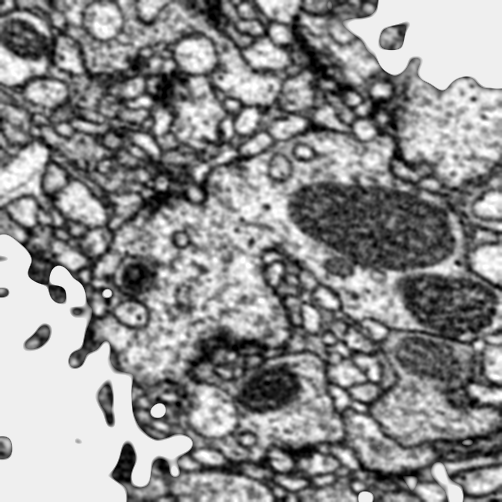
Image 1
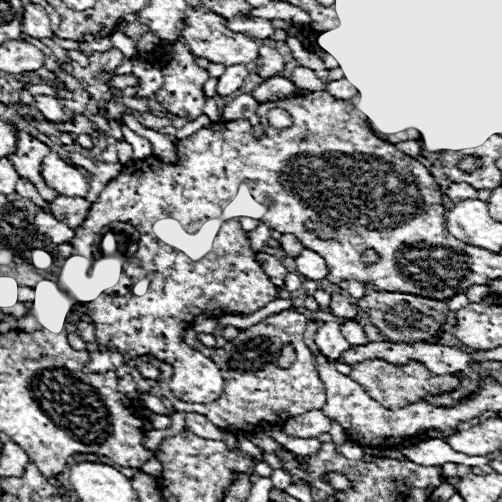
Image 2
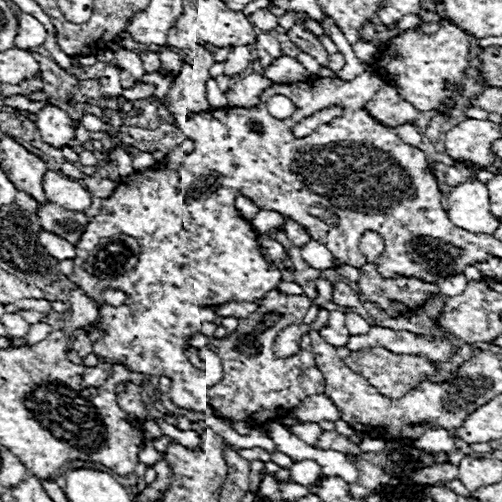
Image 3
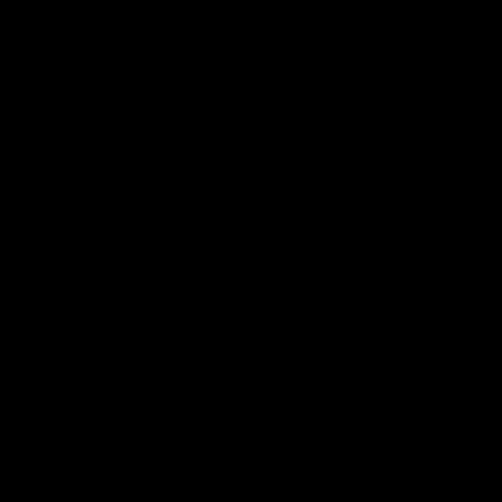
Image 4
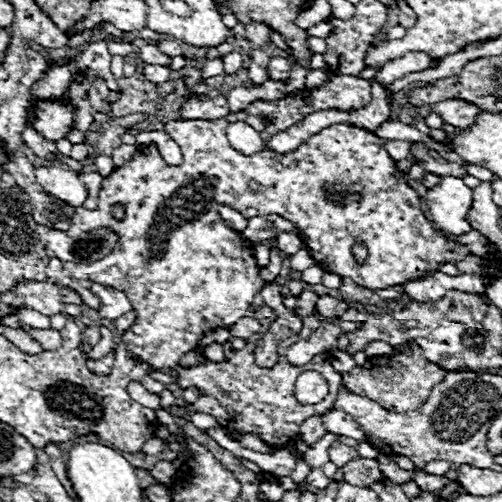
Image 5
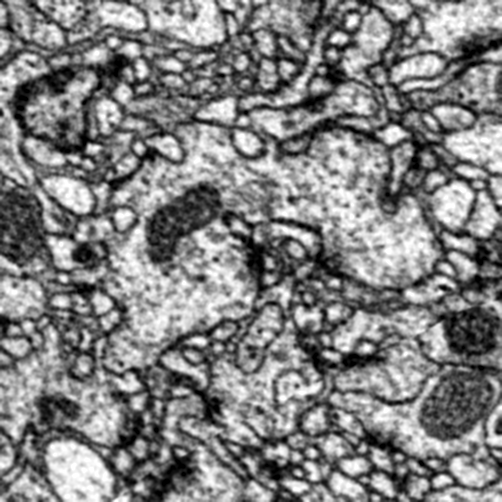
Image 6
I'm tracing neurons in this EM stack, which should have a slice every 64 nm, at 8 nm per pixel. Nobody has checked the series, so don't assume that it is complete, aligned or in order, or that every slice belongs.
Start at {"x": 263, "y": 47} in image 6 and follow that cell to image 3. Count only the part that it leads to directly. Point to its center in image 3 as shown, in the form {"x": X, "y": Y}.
{"x": 263, "y": 18}

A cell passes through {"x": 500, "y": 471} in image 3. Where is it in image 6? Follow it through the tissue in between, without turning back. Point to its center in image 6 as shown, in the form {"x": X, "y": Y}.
{"x": 474, "y": 474}

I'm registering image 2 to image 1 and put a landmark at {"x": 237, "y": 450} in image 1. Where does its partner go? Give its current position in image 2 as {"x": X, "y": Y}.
{"x": 221, "y": 416}

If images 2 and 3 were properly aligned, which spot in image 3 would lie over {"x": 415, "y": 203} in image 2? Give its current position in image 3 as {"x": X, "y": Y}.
{"x": 416, "y": 190}

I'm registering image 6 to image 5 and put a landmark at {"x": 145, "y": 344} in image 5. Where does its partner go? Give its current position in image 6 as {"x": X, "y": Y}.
{"x": 125, "y": 345}

